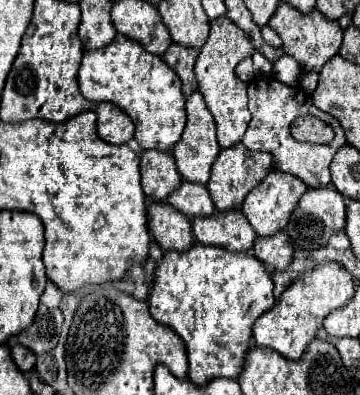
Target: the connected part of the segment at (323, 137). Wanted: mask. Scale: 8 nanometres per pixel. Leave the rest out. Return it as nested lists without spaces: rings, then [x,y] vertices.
[[[312,116],[298,117],[291,124],[290,132],[291,136],[299,142],[329,144],[333,140],[333,128]]]

